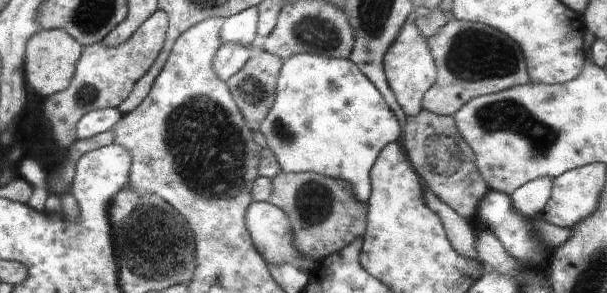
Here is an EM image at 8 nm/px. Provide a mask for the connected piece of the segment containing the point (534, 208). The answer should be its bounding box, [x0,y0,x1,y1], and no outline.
[512,177,553,217]

